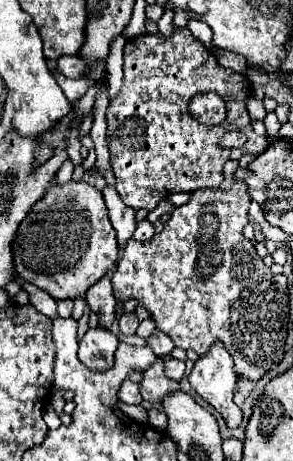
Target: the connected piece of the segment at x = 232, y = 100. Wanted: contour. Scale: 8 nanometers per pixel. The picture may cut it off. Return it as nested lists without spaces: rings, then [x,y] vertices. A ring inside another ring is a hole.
[[[187,27],[175,29],[171,37],[163,37],[161,33],[145,33],[135,39],[127,39],[125,43],[125,63],[123,63],[123,87],[115,99],[111,99],[107,107],[107,135],[111,137],[111,167],[115,173],[115,189],[119,191],[123,203],[135,211],[147,209],[153,211],[159,201],[167,199],[169,193],[191,193],[201,187],[217,187],[223,181],[223,165],[229,159],[241,159],[243,155],[259,155],[269,141],[265,137],[255,135],[249,125],[249,113],[245,107],[251,85],[245,75],[225,69],[217,63],[211,51],[197,41]],[[201,91],[215,91],[227,103],[227,117],[219,127],[205,127],[197,123],[187,113],[187,101]],[[239,129],[247,135],[247,143],[241,149],[221,149],[219,141],[227,131]]]

